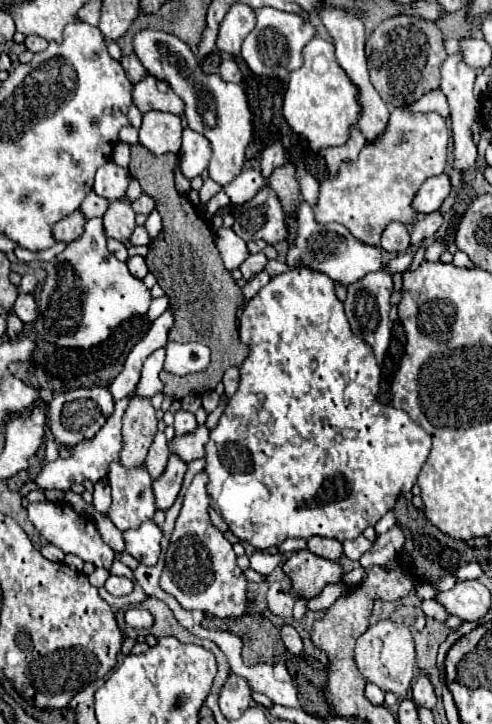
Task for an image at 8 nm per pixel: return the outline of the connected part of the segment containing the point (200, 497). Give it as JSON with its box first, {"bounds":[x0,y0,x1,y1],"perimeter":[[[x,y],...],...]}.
{"bounds":[160,472,248,618],"perimeter":[[[200,472],[192,480],[176,528],[170,538],[170,548],[166,552],[166,566],[160,578],[160,586],[172,594],[186,610],[202,610],[218,618],[238,618],[246,612],[246,592],[248,580],[244,570],[236,562],[232,544],[224,534],[210,522],[210,494],[208,494],[208,474]]]}

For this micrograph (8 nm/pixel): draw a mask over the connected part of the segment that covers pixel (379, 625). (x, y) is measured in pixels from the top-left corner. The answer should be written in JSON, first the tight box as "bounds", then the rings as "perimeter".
{"bounds":[354,620,414,696],"perimeter":[[[380,620],[370,626],[358,640],[354,648],[354,658],[360,674],[386,692],[406,696],[414,676],[414,640],[406,624],[396,624],[392,620]]]}

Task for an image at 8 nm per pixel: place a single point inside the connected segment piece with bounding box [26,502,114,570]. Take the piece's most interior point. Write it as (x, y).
(74, 534)

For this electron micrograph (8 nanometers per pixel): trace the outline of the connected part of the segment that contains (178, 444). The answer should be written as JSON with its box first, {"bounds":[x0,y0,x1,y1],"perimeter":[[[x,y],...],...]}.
{"bounds":[170,426,210,462],"perimeter":[[[198,426],[192,434],[186,434],[182,438],[174,438],[170,442],[172,452],[180,454],[180,458],[184,458],[184,462],[192,462],[196,458],[204,458],[206,450],[206,442],[210,438],[210,430],[206,426]]]}

